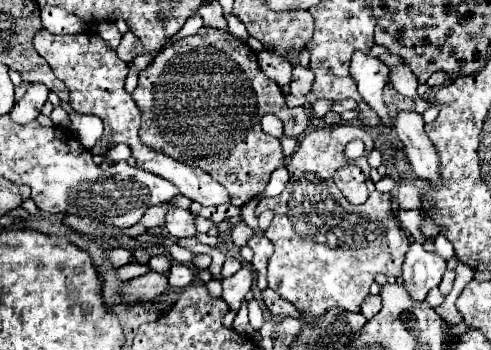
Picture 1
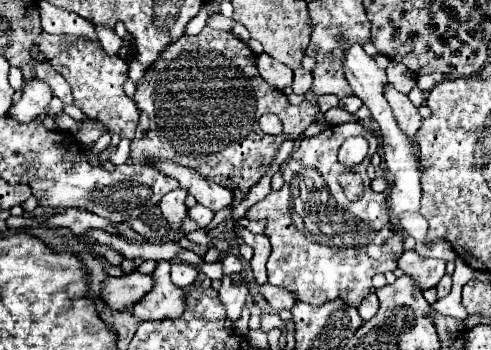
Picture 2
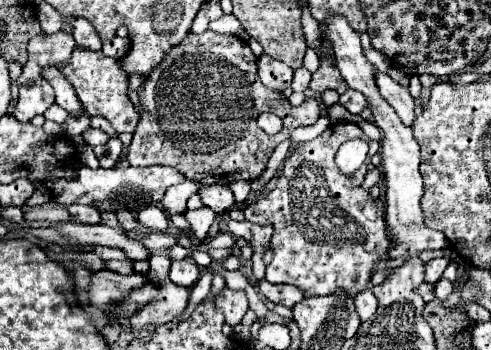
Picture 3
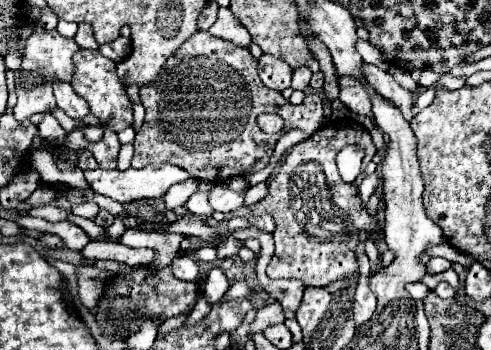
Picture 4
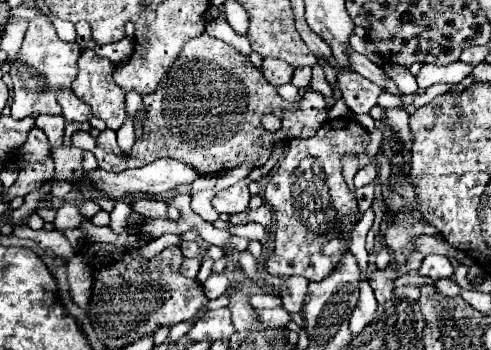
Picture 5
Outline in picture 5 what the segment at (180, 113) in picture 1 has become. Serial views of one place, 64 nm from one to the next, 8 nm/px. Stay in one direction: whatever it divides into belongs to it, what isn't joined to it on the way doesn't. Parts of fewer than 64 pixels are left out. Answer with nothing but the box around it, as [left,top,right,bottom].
[130,32,328,174]

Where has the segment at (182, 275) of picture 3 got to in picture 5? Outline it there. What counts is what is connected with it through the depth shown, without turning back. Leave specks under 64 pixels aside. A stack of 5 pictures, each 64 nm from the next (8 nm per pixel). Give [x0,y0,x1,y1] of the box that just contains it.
[180,258,200,278]

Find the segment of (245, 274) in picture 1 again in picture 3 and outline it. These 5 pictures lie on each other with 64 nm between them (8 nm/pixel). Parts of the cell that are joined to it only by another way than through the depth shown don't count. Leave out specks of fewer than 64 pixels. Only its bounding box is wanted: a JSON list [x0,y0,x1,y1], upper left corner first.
[216,288,248,328]

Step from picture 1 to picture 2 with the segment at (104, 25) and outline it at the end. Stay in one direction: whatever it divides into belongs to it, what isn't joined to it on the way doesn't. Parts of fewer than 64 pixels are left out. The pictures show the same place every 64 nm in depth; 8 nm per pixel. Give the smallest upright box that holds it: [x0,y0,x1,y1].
[96,28,124,56]

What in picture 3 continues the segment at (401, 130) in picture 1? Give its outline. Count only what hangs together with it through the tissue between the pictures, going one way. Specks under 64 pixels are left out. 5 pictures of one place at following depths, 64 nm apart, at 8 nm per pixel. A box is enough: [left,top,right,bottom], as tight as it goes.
[376,72,416,126]

